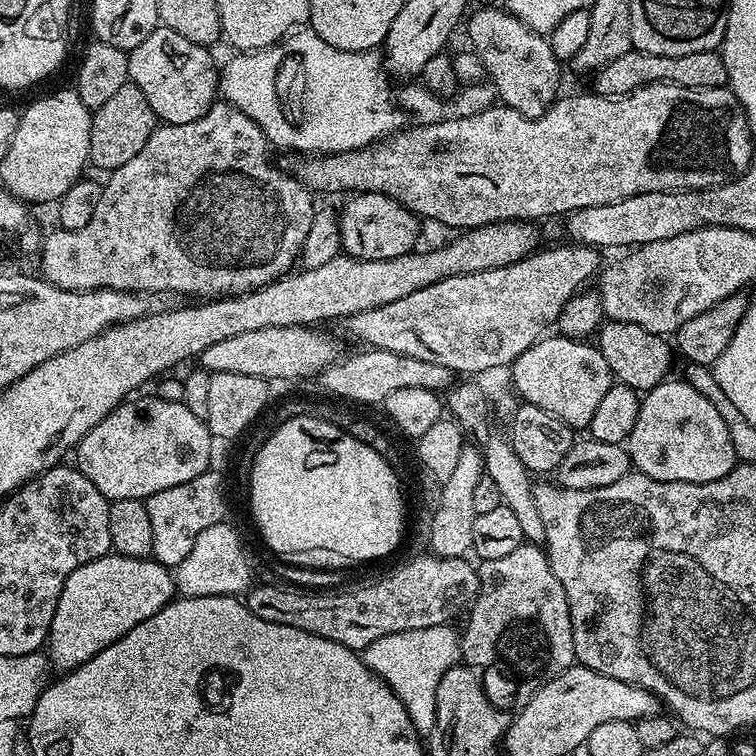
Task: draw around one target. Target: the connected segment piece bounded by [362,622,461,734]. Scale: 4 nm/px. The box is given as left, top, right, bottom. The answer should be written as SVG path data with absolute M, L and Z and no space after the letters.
M451 623L428 626L426 629L402 630L398 634L386 634L386 638L378 638L378 642L370 642L368 648L363 649L362 659L380 679L387 682L392 692L402 702L410 722L417 732L427 734L434 730L434 714L436 713L436 695L438 694L438 682L442 682L442 674L446 670L457 667L461 659L460 636L451 628Z

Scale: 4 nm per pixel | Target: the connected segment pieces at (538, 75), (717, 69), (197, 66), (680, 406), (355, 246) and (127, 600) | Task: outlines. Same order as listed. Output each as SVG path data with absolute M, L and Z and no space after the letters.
M503 7L500 8L480 8L473 16L471 13L466 20L468 40L472 43L472 48L476 51L481 66L488 71L487 79L490 81L499 103L505 104L507 108L518 110L518 114L522 114L526 118L536 120L542 114L546 114L549 106L555 104L561 95L560 68L562 68L562 64L556 59L554 50L548 44L547 35L535 32L530 26L521 22L517 16L513 16Z
M635 50L614 58L605 68L595 73L591 91L598 96L626 96L629 92L645 88L648 84L677 84L687 88L722 88L728 83L728 71L719 51L682 54L681 56L655 56Z
M163 26L156 28L150 34L150 38L146 38L146 42L142 42L138 47L131 49L128 52L128 79L131 83L138 86L138 90L142 90L142 94L146 94L146 102L150 102L150 110L154 110L157 121L166 124L185 124L186 122L194 122L198 118L202 118L202 114L206 114L212 108L212 105L218 100L218 64L212 61L212 56L207 47L203 44L195 44L189 42L187 38L182 38L182 34L174 34L174 30L165 28Z
M665 378L661 384L654 386L650 391L643 393L640 401L640 409L638 410L638 422L634 422L634 430L630 430L626 447L628 456L632 460L632 466L635 471L646 474L650 478L654 478L658 482L714 482L718 478L722 478L726 474L730 474L730 470L735 468L738 461L734 454L734 445L730 442L730 430L726 430L726 422L724 421L725 413L716 409L716 404L704 392L699 392L692 384L687 384L684 380L672 380L673 378Z
M362 192L351 197L352 200L345 206L340 217L340 247L349 256L356 260L385 260L386 258L398 258L402 254L413 251L417 247L416 235L420 228L416 213L409 208L404 208L394 198L383 196L380 192Z
M109 554L98 558L94 562L86 562L86 566L78 566L70 578L62 586L62 594L58 598L58 606L54 610L54 622L48 631L46 641L46 656L59 670L71 670L79 664L84 664L94 654L106 650L118 638L122 638L134 626L138 626L146 618L158 614L174 598L176 583L172 580L172 573L154 558L139 560L129 556Z

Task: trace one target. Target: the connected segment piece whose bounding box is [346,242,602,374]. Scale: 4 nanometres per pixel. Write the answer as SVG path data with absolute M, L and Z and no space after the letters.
M567 243L561 248L548 248L545 252L537 250L510 266L442 278L442 282L434 282L434 286L422 286L422 290L414 290L414 294L406 294L406 298L398 298L398 302L386 302L386 306L374 310L362 310L347 317L348 332L369 349L385 348L394 354L438 362L453 374L507 369L512 361L555 325L562 306L566 306L575 292L581 291L583 284L580 283L592 275L593 279L601 271L601 249L591 248L589 244Z

